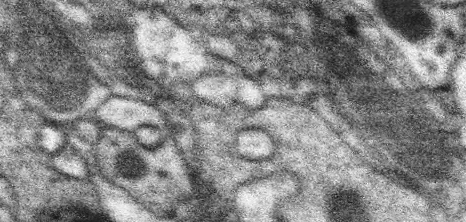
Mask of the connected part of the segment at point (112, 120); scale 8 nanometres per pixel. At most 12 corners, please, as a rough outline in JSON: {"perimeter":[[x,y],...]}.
{"perimeter":[[111,95],[95,109],[103,127],[167,129],[163,113],[139,97]]}

